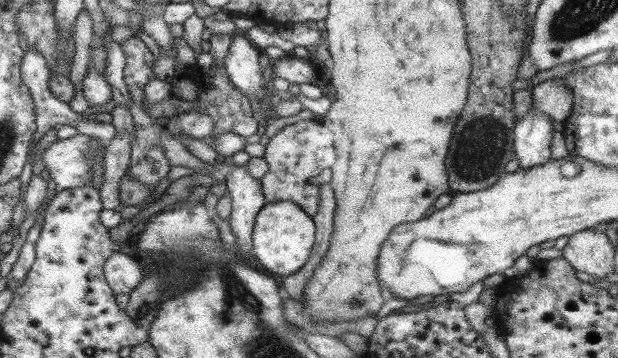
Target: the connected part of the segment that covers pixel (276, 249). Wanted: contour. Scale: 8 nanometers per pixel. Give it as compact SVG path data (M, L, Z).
M290 201L266 203L253 226L253 255L268 273L286 277L297 273L305 265L313 250L315 236L313 220L300 207Z

